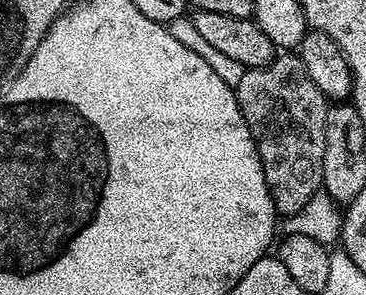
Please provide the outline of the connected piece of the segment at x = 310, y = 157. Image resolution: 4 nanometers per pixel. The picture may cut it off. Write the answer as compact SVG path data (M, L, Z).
M281 55L270 65L246 69L235 92L243 119L257 145L273 206L285 219L301 213L323 185L327 99L315 87L297 55Z

